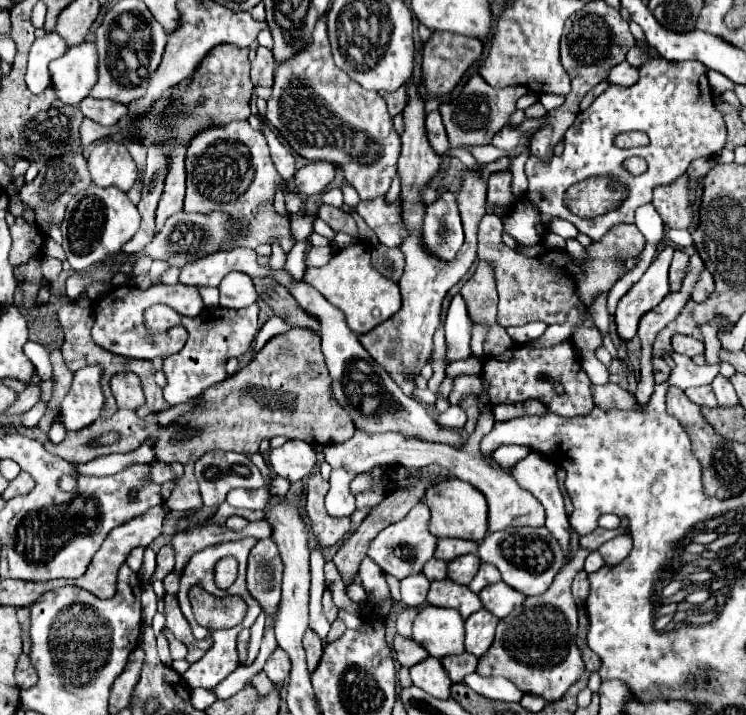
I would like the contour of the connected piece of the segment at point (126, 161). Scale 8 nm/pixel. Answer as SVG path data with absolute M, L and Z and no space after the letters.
M100 141L88 155L88 169L92 181L98 187L118 187L120 191L130 191L134 185L138 171L136 163L130 157L124 143L116 141Z

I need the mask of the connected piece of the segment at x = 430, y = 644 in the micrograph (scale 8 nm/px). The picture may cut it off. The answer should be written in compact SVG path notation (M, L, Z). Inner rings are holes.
M426 605L414 619L412 639L438 659L464 653L464 619L454 609Z

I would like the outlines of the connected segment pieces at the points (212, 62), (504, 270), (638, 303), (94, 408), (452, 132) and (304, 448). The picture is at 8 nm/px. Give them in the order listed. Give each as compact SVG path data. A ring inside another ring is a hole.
M228 43L216 45L194 69L190 75L190 85L188 89L182 91L182 97L178 97L178 105L170 105L168 91L154 103L152 109L148 109L142 115L136 115L136 119L122 129L124 139L138 139L140 143L146 145L174 145L170 149L170 165L166 173L166 183L164 191L158 203L155 215L155 234L163 227L166 219L178 211L182 211L182 201L184 201L184 189L186 189L186 167L184 167L184 157L186 149L190 145L190 139L194 139L194 133L202 133L202 129L210 127L212 123L216 125L228 125L230 121L246 121L252 111L250 111L250 61L248 61L248 49L240 49Z
M484 215L478 229L478 259L486 261L494 269L494 279L498 287L498 325L526 325L530 321L544 321L546 325L564 323L572 307L588 311L596 301L598 293L608 291L624 273L624 263L628 257L638 255L646 239L636 225L616 225L602 241L592 243L586 251L592 261L576 263L566 251L546 251L540 257L524 257L516 249L506 247L502 242L503 222L493 215Z
M666 247L658 253L654 263L648 267L648 271L642 275L638 283L632 285L632 289L618 301L616 309L616 327L618 335L622 339L632 339L638 331L638 321L642 313L648 309L654 309L666 295L670 295L670 283L668 283L668 269L672 261L674 247Z
M90 365L74 373L72 387L60 405L58 421L64 423L66 431L78 431L92 425L104 409L104 393L100 387L102 367Z
M478 73L470 75L462 93L454 101L442 103L442 117L446 125L446 133L452 148L476 147L490 145L492 137L508 123L510 115L516 111L516 101L526 95L526 87L490 87Z
M294 439L278 449L272 449L268 463L276 475L288 481L300 481L310 475L312 467L316 465L316 451L310 443Z

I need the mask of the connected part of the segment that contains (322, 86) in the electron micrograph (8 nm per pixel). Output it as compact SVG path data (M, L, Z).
M322 19L316 23L310 45L298 57L276 65L266 119L304 159L334 161L360 199L374 199L390 189L400 157L400 137L392 127L384 99L356 85L334 65Z

